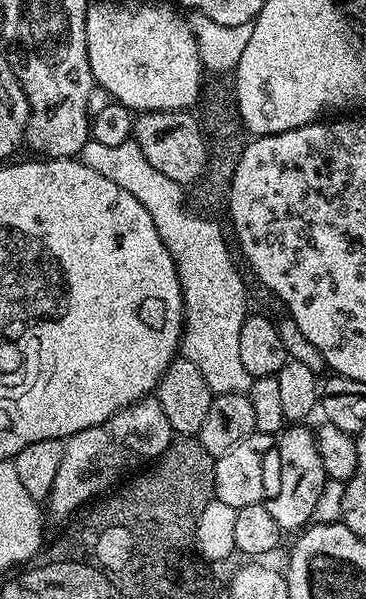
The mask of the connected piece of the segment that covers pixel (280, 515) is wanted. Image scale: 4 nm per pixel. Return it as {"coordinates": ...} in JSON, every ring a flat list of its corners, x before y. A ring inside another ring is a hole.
{"coordinates":[[288,425,279,432,274,447,274,459,280,462,280,480,276,483,276,496,267,500,270,517,280,526,281,532,299,532,312,523,314,505,322,495,325,473,322,469,322,457,318,457,318,445,314,441,314,431,308,425]]}

